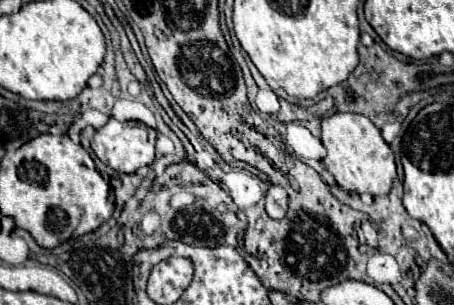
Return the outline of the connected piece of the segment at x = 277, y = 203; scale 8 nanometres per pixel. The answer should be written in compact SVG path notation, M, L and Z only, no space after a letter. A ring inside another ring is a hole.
M271 185L267 191L265 207L271 219L283 219L287 213L287 191L281 185Z

